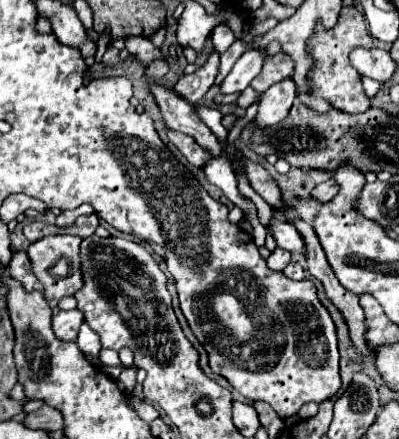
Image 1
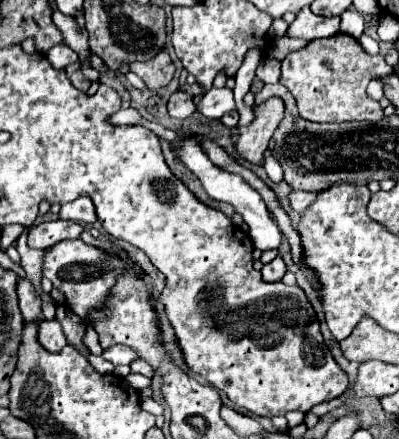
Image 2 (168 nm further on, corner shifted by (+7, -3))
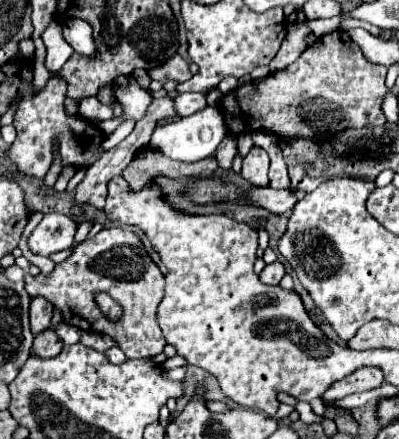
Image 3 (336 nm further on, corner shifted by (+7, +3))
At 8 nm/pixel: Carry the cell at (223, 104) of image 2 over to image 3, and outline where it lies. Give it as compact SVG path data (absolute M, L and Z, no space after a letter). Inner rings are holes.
M187 92L187 94L177 94L173 98L175 102L175 110L177 110L177 116L191 116L195 114L197 110L205 108L207 106L207 100L205 100L205 94L201 92Z

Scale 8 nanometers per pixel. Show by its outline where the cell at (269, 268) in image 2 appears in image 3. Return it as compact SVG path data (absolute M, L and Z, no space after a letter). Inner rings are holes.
M281 262L267 264L267 266L263 268L263 272L259 274L259 278L261 278L263 284L273 284L273 286L277 286L283 276L285 276L285 268L283 268Z

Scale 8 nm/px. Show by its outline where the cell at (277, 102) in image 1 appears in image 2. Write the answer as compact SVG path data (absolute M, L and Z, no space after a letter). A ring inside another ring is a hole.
M277 96L265 100L265 104L253 106L255 118L247 126L237 126L239 128L239 138L237 138L237 152L245 160L253 164L263 164L263 152L267 150L267 144L277 130L277 124L281 122L281 116L285 112L285 104L277 100Z

